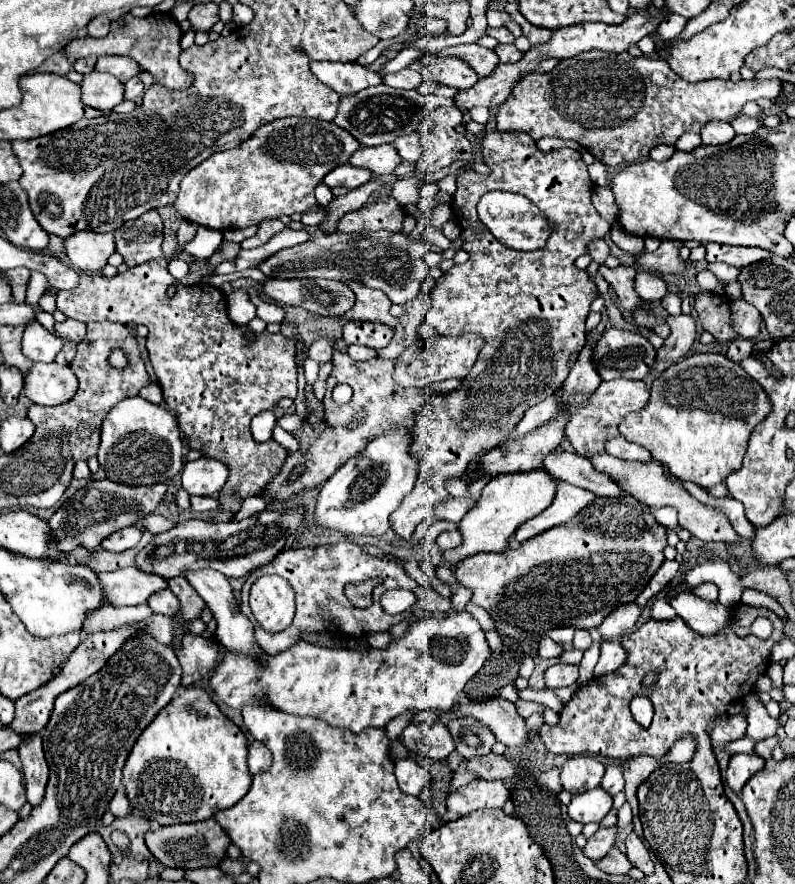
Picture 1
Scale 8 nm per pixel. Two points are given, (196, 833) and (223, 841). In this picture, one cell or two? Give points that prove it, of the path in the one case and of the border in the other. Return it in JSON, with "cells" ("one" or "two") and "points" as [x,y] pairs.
{"cells":"one","points":[[206,850]]}

